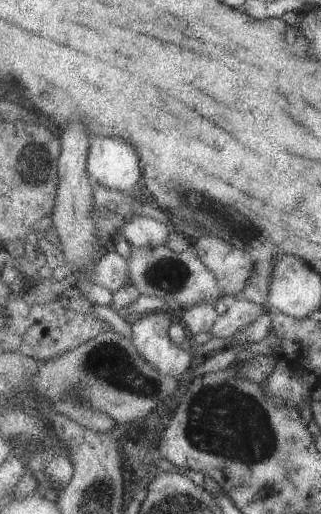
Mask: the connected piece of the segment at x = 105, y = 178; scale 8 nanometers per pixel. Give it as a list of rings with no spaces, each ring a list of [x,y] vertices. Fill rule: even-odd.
[[[98,137],[89,154],[89,174],[92,182],[122,192],[135,192],[144,179],[140,153],[126,139]]]

